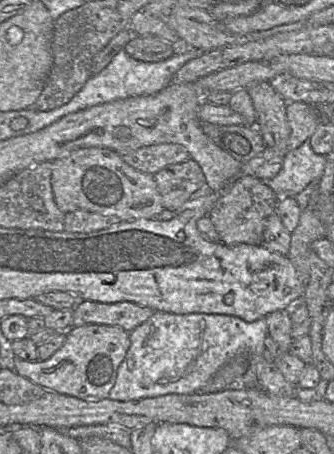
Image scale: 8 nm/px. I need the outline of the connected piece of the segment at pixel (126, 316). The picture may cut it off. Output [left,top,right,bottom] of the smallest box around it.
[73,299,154,333]

